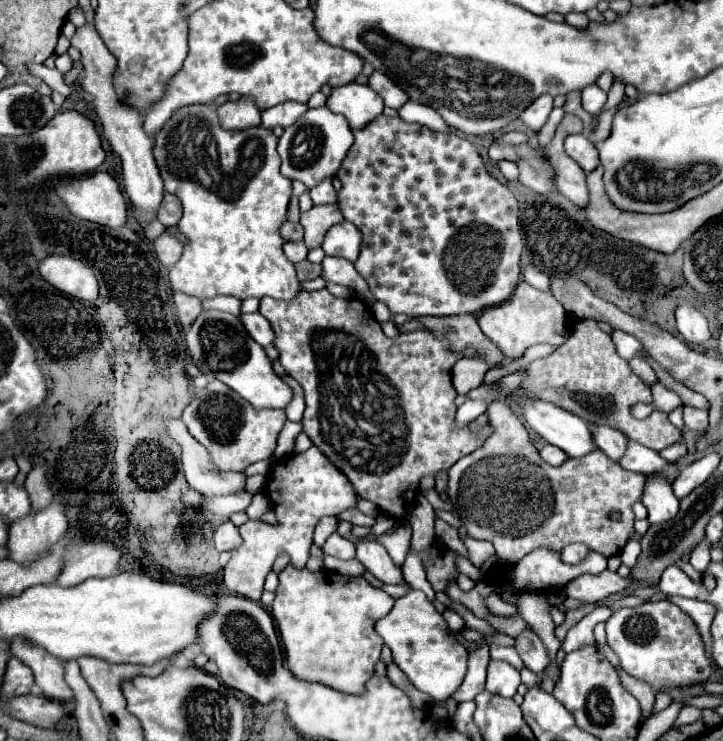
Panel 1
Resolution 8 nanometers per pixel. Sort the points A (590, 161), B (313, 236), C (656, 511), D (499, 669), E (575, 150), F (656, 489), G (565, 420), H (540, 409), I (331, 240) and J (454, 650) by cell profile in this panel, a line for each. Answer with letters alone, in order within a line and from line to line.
A E
B
C F
D
G H
I
J

